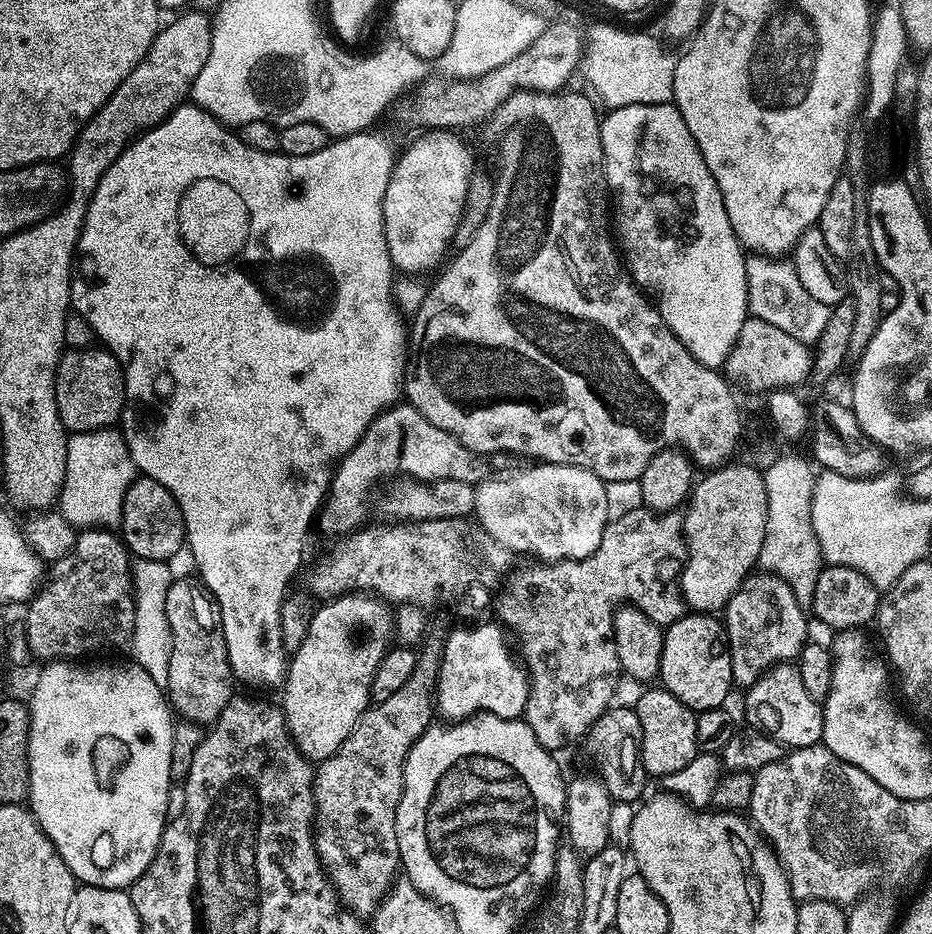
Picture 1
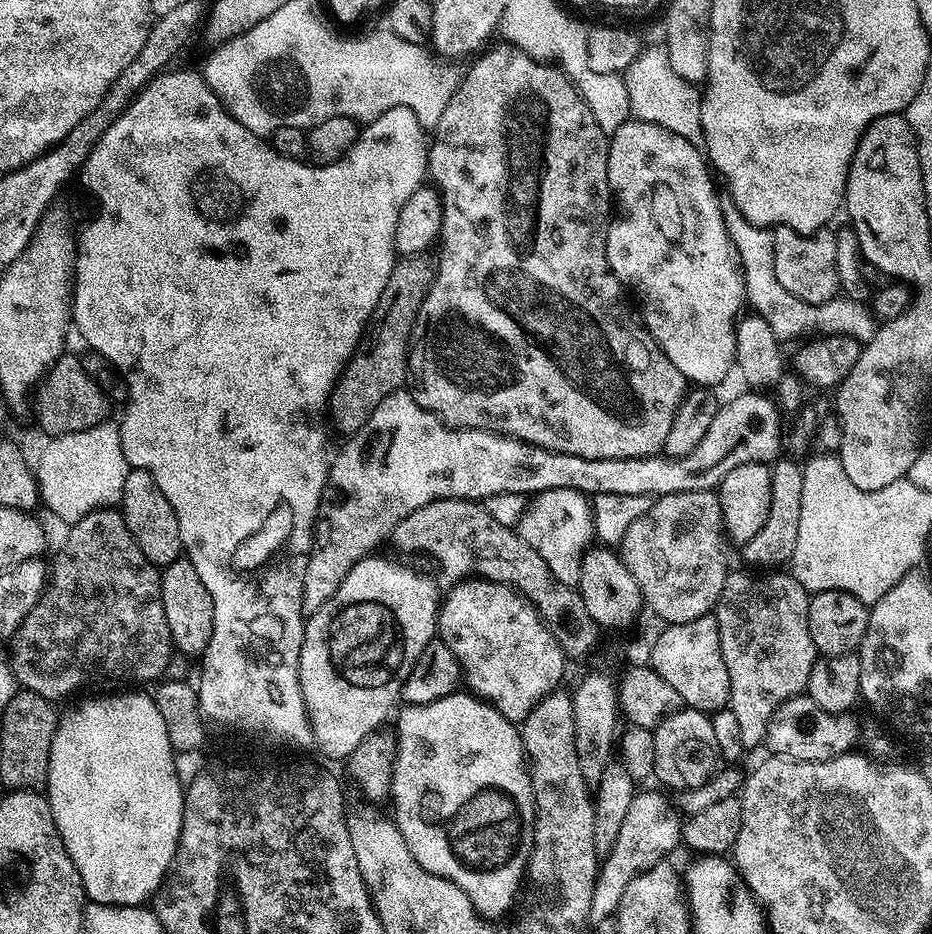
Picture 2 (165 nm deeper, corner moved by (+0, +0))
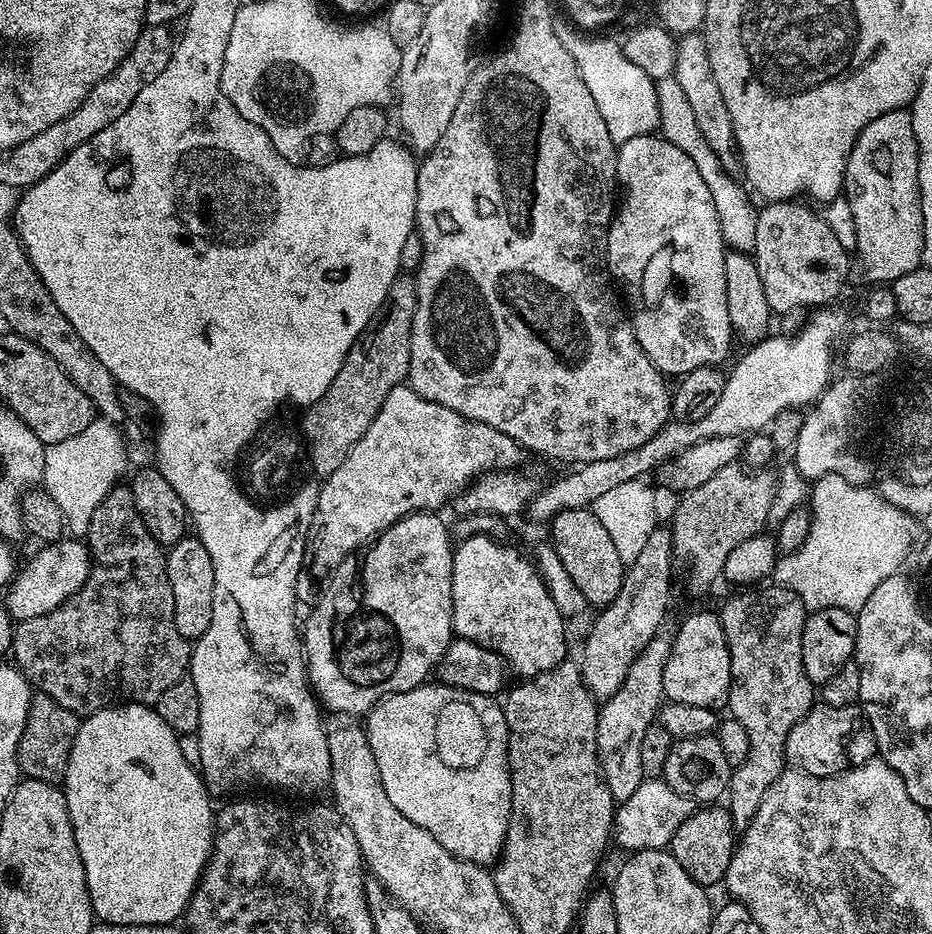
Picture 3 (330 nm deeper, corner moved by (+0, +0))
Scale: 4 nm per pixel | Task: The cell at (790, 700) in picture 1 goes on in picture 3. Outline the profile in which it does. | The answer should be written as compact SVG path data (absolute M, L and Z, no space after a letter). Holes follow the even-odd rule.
M813 703L812 709L790 730L784 759L793 768L811 776L837 776L877 755L872 727L859 707Z

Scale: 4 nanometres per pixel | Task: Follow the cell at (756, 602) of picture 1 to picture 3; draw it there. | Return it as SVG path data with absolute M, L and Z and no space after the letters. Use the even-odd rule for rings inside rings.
M756 586L751 590L740 590L737 596L732 596L724 604L724 609L719 609L718 615L724 633L726 634L726 642L730 650L730 658L732 659L732 689L728 691L728 702L726 705L727 711L730 710L731 719L742 722L742 726L746 726L746 735L750 737L750 754L746 758L746 762L742 762L742 766L735 769L732 773L731 780L728 781L728 790L726 793L726 804L732 815L732 819L737 827L747 827L749 821L752 820L757 808L762 802L762 798L766 794L766 790L774 782L778 782L778 778L786 771L786 761L784 759L784 751L786 750L786 740L790 734L790 730L797 724L813 706L814 686L810 682L810 678L806 678L806 670L802 666L802 630L804 629L804 618L806 611L803 603L788 587L771 586L772 588L764 588L765 586Z

